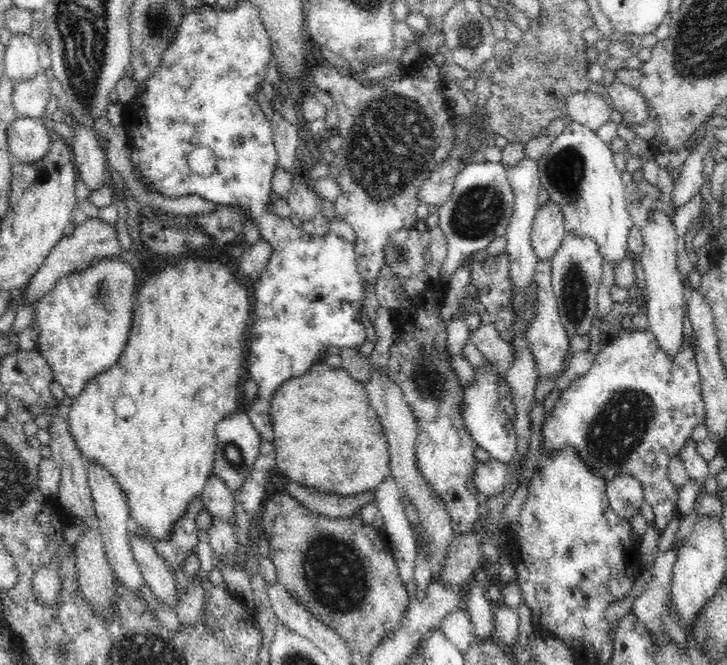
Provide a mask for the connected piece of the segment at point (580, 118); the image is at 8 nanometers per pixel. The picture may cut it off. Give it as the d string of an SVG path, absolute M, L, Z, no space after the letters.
M590 90L576 92L569 96L566 106L567 115L574 122L583 124L592 132L596 132L602 124L606 124L610 120L612 111L600 95Z

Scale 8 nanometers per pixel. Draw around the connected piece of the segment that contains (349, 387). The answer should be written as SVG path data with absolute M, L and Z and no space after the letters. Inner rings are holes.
M318 362L296 378L289 378L270 404L270 420L274 426L274 448L278 472L290 482L306 488L316 488L335 495L357 495L377 490L382 480L390 476L388 441L376 411L369 403L364 384L354 380L344 369L335 369Z

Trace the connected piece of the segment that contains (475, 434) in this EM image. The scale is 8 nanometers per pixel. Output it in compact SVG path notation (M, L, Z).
M488 359L483 360L481 367L477 367L477 363L472 365L476 380L472 384L462 387L461 413L466 430L477 446L488 452L490 459L496 459L507 464L514 458L517 436L512 420L508 418L504 410L500 410L498 407L500 397L498 397L496 388L498 388L498 382L502 376Z

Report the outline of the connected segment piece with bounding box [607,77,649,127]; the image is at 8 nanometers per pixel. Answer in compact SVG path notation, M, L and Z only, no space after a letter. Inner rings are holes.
M612 77L611 85L607 88L608 94L614 103L614 108L622 115L622 122L640 124L644 126L649 117L648 107L641 92L618 79Z

